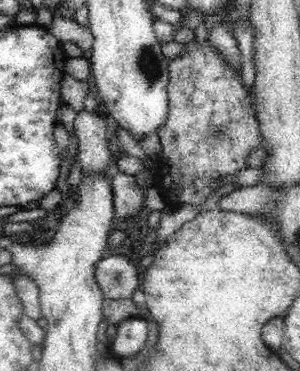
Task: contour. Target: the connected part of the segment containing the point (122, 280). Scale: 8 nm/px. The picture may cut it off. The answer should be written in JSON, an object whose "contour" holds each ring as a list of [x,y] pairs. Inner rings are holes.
{"contour":[[[104,255],[93,268],[93,279],[103,293],[103,300],[130,299],[135,290],[139,288],[139,276],[137,268],[122,255]]]}

